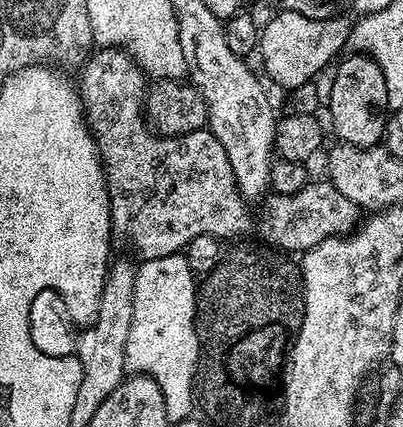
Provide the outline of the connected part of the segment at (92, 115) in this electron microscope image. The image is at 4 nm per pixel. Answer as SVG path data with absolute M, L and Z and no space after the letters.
M97 48L85 60L79 73L78 88L80 99L84 102L84 119L104 164L112 232L140 256L141 262L171 258L187 249L190 239L198 239L198 235L227 239L243 231L248 221L248 211L244 207L246 201L240 196L230 159L226 159L226 151L211 129L205 127L177 137L161 137L153 132L146 124L144 111L146 74L124 49Z

